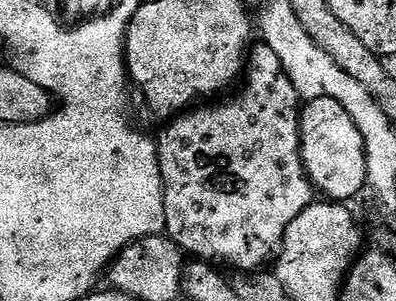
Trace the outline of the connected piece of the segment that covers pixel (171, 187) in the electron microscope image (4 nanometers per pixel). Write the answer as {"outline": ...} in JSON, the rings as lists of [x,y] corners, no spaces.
{"outline":[[[263,43],[254,44],[247,53],[247,64],[243,69],[244,81],[245,86],[230,101],[225,101],[222,105],[209,103],[206,104],[209,105],[206,109],[193,107],[184,113],[178,113],[162,128],[166,129],[162,131],[161,137],[156,138],[159,171],[163,179],[163,191],[165,192],[165,233],[181,248],[182,254],[198,261],[216,263],[218,266],[230,265],[233,269],[241,269],[237,271],[242,274],[264,270],[274,260],[275,255],[280,252],[281,245],[284,243],[284,233],[290,226],[291,221],[315,201],[314,187],[309,182],[308,177],[305,176],[305,168],[301,162],[299,98],[291,79],[283,71],[283,63],[279,63],[279,55],[275,55],[275,51],[271,51],[271,47],[267,47]]]}

